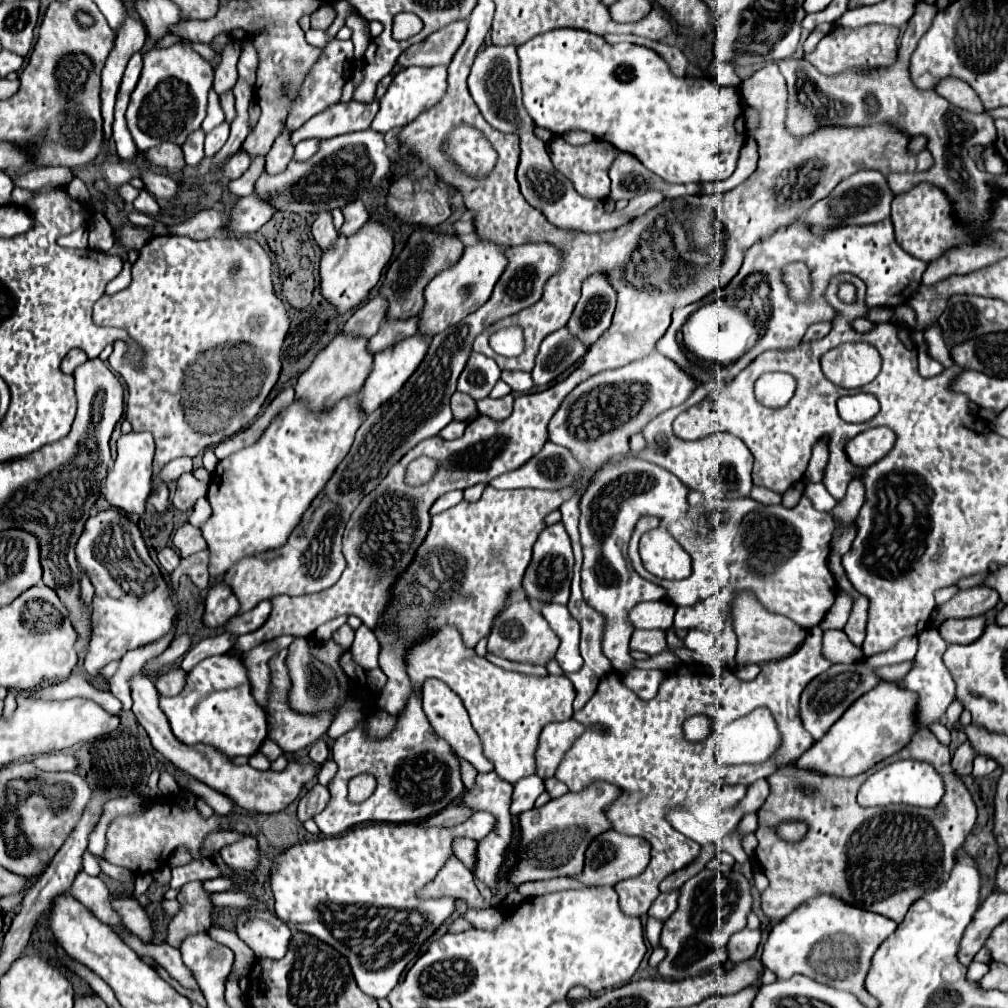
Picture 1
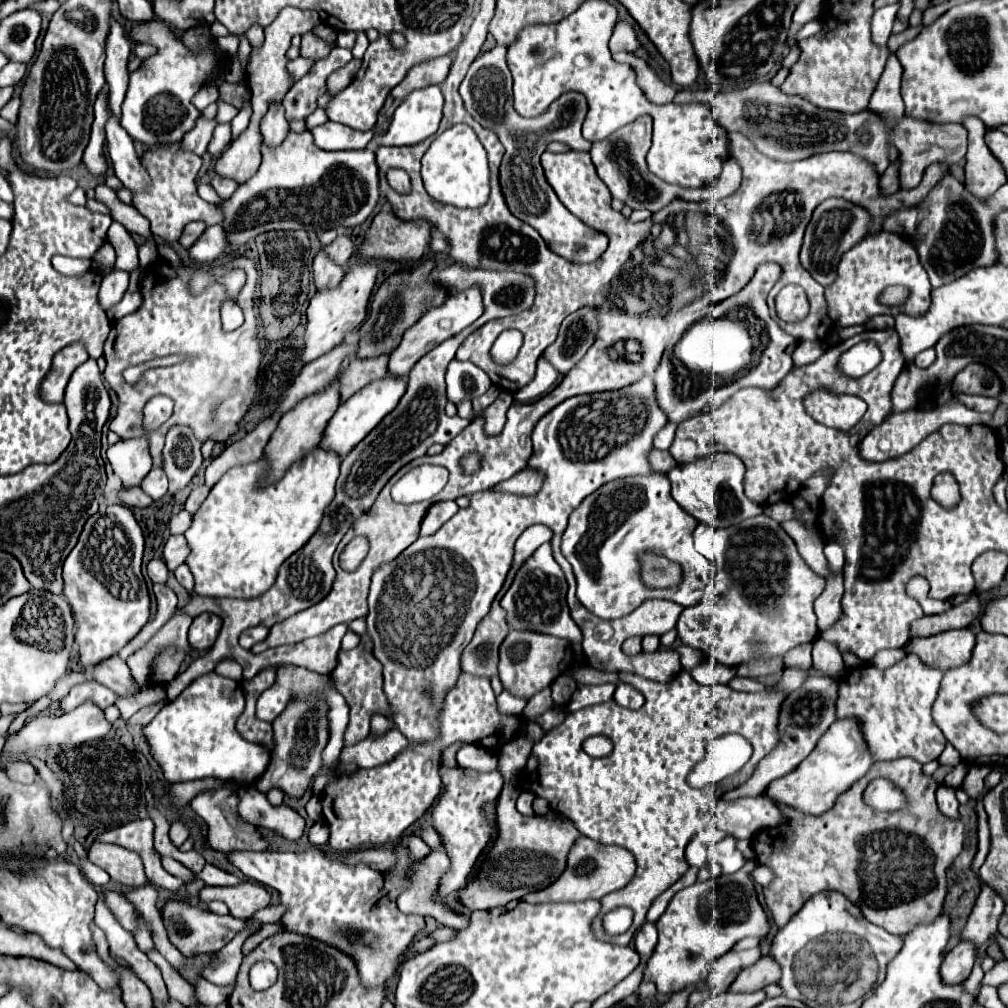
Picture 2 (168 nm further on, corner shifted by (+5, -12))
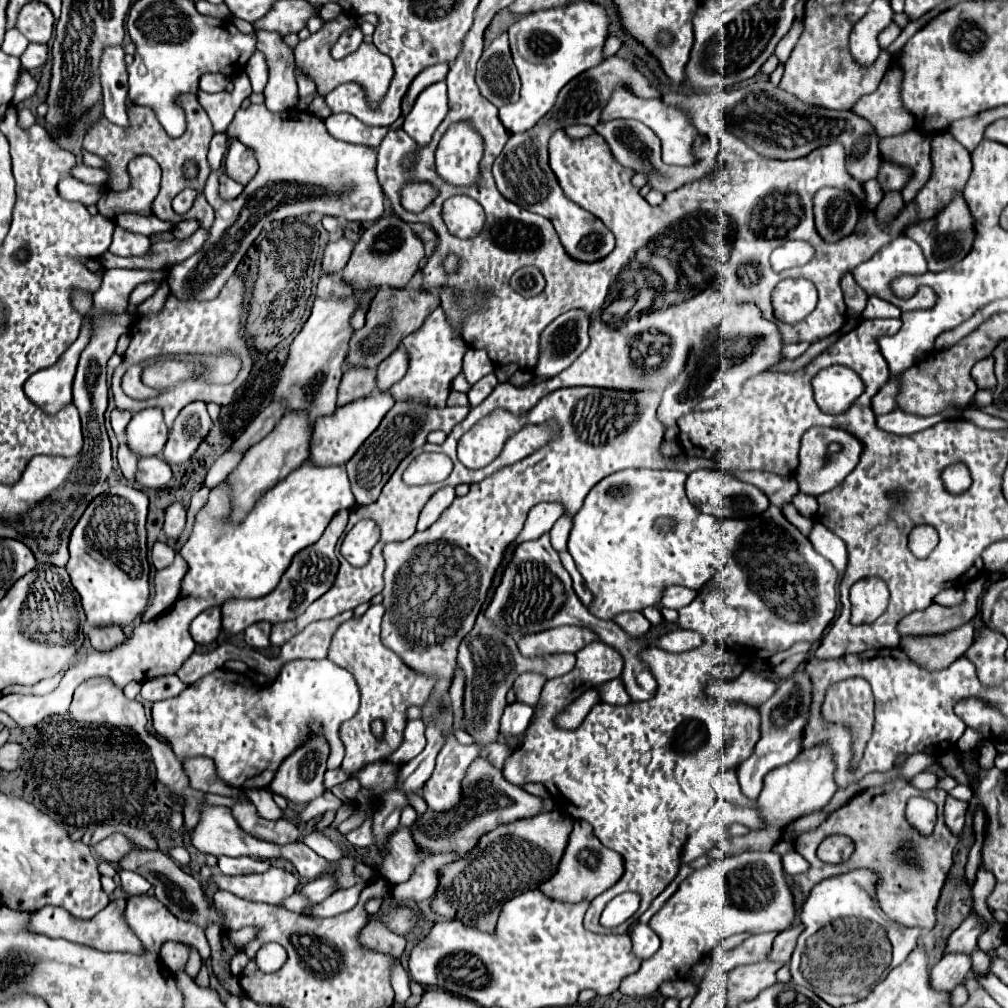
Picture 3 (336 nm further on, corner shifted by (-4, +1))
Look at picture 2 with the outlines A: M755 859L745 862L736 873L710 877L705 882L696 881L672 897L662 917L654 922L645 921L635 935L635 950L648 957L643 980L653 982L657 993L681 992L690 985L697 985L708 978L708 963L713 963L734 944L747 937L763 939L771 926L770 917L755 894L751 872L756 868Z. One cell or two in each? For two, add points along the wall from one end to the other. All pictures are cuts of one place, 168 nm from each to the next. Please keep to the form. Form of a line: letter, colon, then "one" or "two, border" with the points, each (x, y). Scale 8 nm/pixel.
A: two, border (655, 923), (657, 941), (648, 957)

